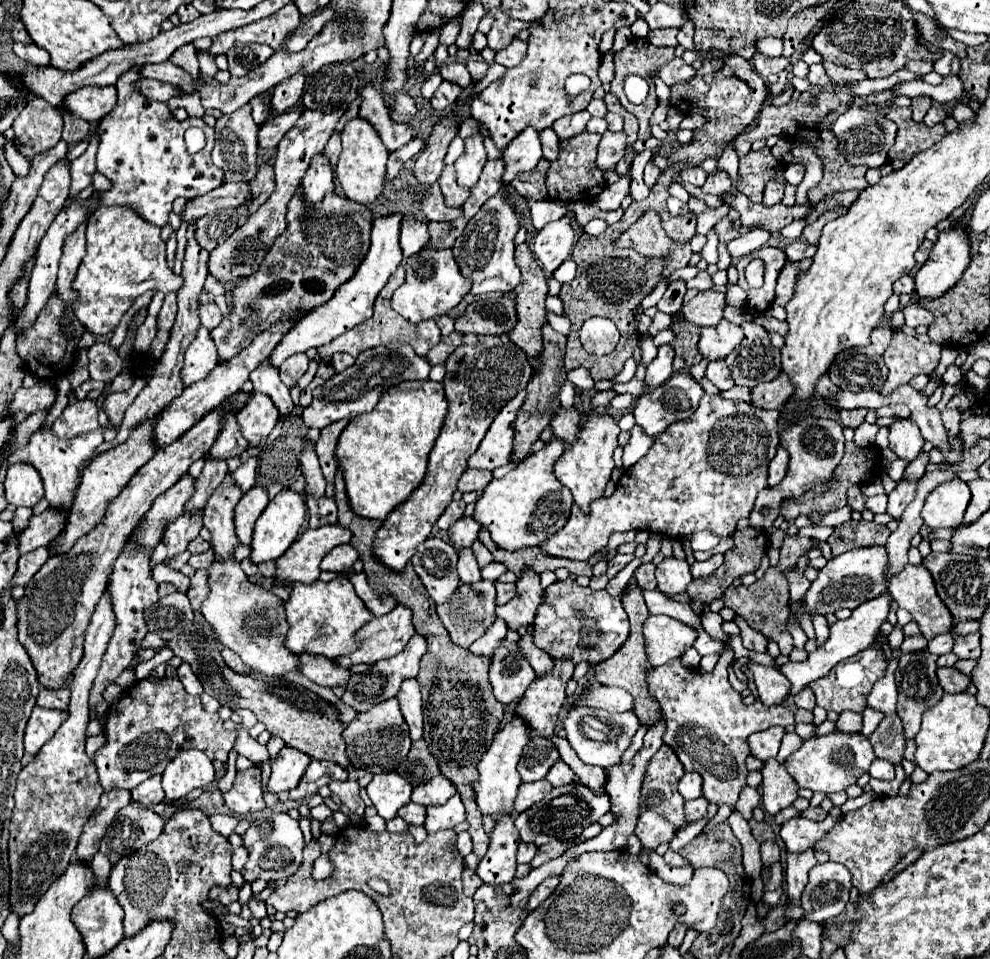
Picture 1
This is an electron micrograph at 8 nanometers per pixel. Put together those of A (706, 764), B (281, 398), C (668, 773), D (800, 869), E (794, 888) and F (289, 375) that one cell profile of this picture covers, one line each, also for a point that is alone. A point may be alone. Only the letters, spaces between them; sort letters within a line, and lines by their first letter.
A
B
C
D E
F

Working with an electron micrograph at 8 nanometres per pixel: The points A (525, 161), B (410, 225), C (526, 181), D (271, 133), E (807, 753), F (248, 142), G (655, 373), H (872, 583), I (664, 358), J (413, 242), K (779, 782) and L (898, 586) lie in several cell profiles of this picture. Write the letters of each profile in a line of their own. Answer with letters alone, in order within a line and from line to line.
A
B J
C
D
E
F
G I
H
K
L

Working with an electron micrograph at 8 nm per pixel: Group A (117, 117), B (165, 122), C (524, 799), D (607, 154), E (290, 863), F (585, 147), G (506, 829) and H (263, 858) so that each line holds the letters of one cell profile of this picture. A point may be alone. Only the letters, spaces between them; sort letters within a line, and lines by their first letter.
A B
C
D
E H
F
G

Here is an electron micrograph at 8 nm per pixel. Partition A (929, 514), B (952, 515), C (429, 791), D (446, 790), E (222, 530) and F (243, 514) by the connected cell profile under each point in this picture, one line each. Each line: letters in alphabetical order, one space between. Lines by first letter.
A B
C D
E
F

